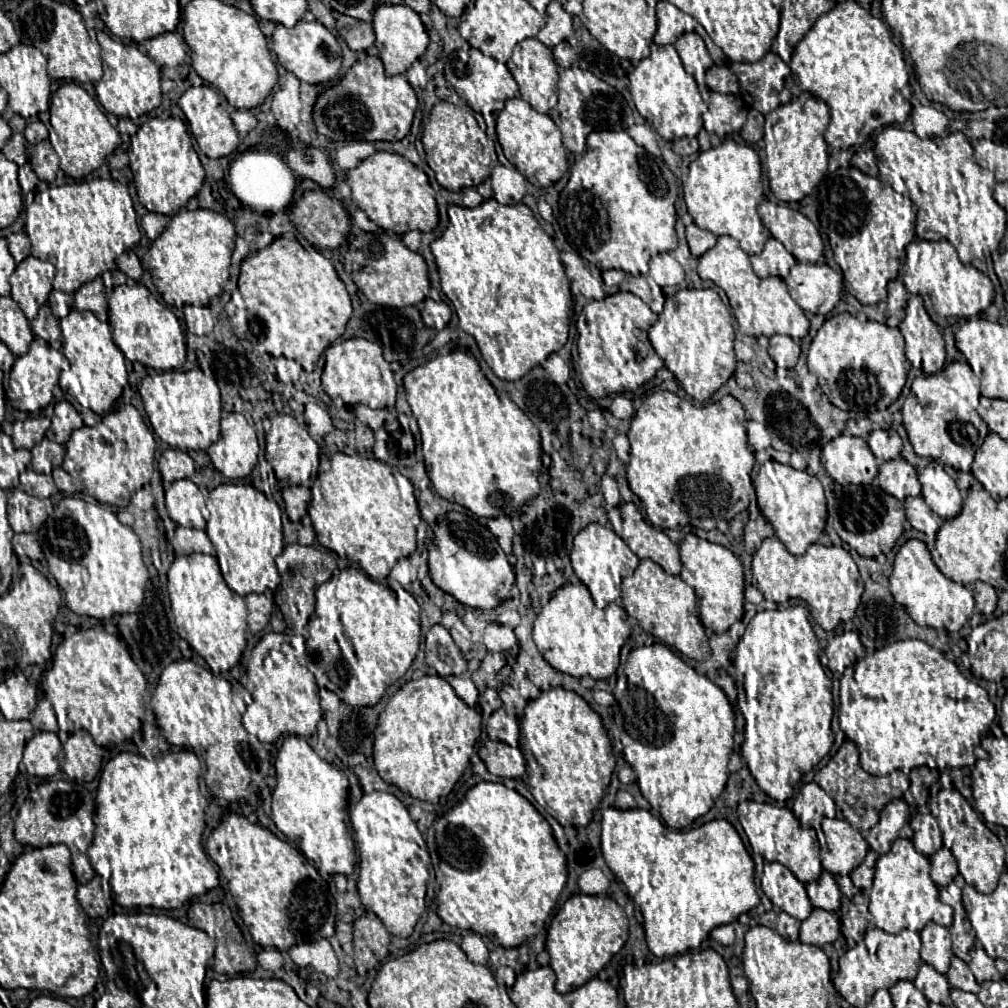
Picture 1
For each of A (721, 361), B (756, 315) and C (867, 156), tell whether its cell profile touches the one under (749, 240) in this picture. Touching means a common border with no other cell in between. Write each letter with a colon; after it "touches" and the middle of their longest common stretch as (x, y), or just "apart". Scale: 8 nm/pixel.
A: apart
B: touches (737, 241)
C: apart

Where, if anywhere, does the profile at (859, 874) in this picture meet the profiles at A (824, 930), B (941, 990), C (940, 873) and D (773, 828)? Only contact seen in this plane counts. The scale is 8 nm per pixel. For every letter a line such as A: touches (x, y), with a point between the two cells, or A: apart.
A: apart
B: apart
C: apart
D: apart

